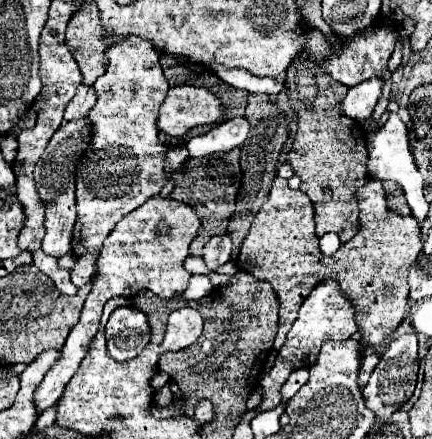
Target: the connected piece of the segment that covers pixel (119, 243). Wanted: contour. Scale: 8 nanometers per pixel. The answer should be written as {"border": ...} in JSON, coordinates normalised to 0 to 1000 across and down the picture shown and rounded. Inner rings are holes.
{"border":[[[370,444],[343,453],[333,467],[324,467],[319,476],[310,476],[282,503],[269,508],[269,517],[245,540],[231,581],[222,590],[213,663],[199,677],[199,690],[185,713],[185,731],[181,740],[167,745],[148,790],[139,795],[134,822],[116,836],[102,868],[83,886],[79,909],[88,936],[120,927],[130,909],[144,900],[157,863],[176,850],[185,822],[208,795],[213,772],[227,759],[227,736],[245,686],[255,686],[259,677],[315,677],[333,658],[380,681],[394,681],[403,667],[421,667],[435,654],[440,622],[426,613],[426,590],[435,581],[435,558],[449,544],[458,517],[463,517],[463,499],[449,472],[403,453],[380,453]],[[375,503],[389,513],[384,531],[366,531],[366,508]]]}

